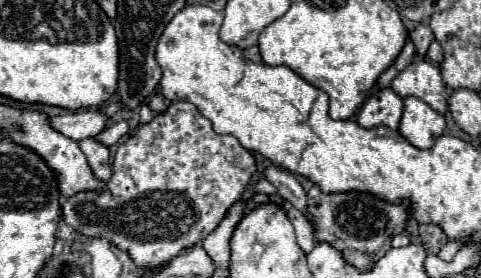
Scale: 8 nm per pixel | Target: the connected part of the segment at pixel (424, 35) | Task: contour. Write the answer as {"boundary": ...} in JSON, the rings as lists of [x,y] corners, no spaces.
{"boundary":[[[420,24],[420,26],[416,26],[416,28],[410,32],[410,40],[412,40],[414,46],[416,46],[416,54],[418,54],[420,58],[424,58],[424,54],[426,54],[426,50],[428,50],[430,42],[434,40],[434,36],[432,36],[432,30],[430,30],[426,24]]]}

